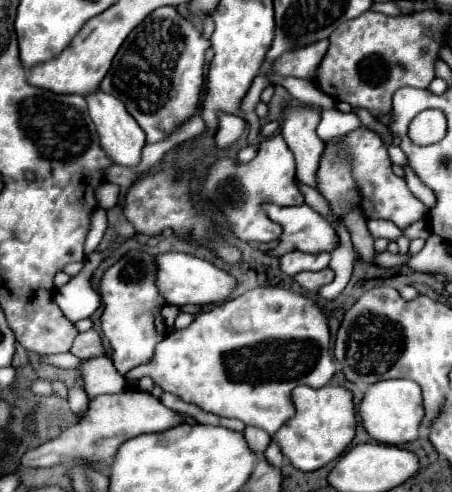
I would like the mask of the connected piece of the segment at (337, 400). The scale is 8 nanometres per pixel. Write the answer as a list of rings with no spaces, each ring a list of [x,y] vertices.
[[[299,385],[293,389],[293,403],[297,409],[297,415],[293,419],[289,419],[275,435],[273,439],[279,443],[283,455],[289,457],[289,461],[293,463],[295,469],[299,471],[317,471],[321,467],[325,467],[327,463],[331,463],[333,459],[337,459],[347,445],[353,441],[355,437],[355,429],[357,429],[357,419],[355,419],[355,405],[353,405],[353,393],[341,385],[323,385],[321,389],[313,389],[309,385]]]

